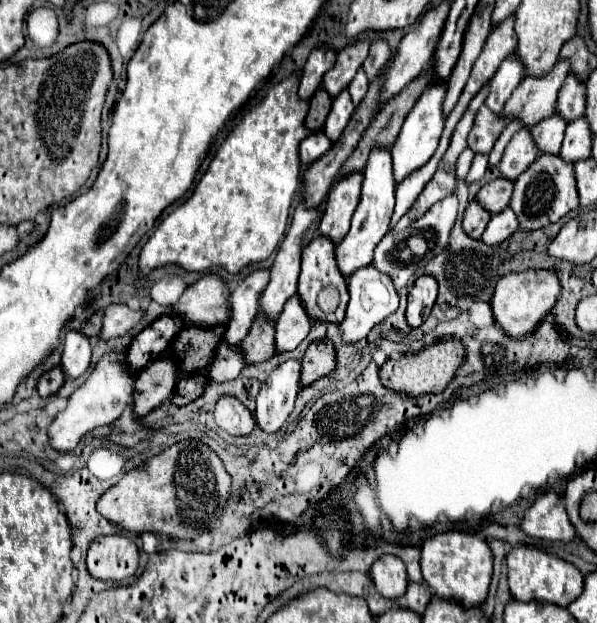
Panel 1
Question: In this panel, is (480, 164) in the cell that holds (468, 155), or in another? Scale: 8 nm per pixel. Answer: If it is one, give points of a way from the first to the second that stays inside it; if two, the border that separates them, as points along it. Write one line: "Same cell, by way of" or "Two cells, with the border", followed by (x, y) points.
Two cells, with the border (464, 181), (464, 179), (467, 177), (467, 174), (469, 173), (469, 170), (471, 169), (471, 164), (473, 164), (473, 160), (475, 159), (476, 153)

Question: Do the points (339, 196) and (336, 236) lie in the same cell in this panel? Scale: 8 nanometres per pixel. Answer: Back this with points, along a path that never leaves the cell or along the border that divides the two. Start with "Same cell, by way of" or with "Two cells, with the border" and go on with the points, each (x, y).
Same cell, by way of (336, 216)

